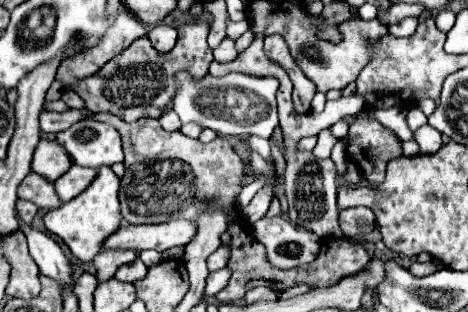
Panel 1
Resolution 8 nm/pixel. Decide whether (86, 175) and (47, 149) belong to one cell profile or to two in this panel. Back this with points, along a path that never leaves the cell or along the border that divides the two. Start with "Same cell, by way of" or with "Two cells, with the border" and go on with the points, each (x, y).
Two cells, with the border (53, 183), (58, 178), (60, 178), (62, 174), (68, 172), (68, 170), (72, 167), (73, 163)

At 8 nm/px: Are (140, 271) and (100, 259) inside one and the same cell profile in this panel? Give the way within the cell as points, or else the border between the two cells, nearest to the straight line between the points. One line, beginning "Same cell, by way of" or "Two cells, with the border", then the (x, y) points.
Two cells, with the border (114, 277), (116, 270), (120, 266), (122, 266), (122, 264), (132, 263), (137, 257), (139, 257)

